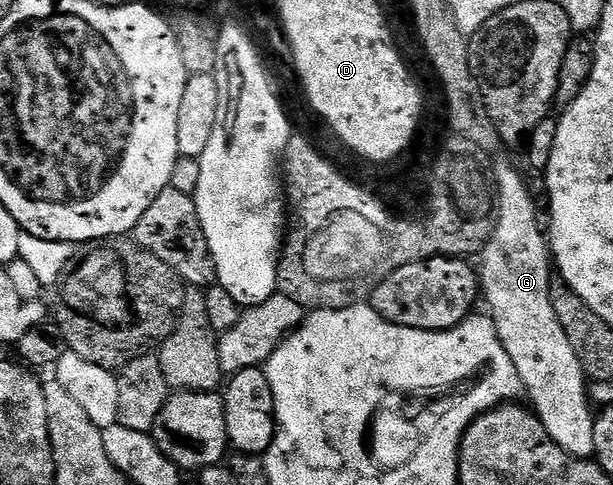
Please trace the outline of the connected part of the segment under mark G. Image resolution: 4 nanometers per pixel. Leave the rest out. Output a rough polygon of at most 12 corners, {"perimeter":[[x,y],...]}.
{"perimeter":[[494,166],[483,301],[567,454],[594,455],[585,372],[523,176]]}

